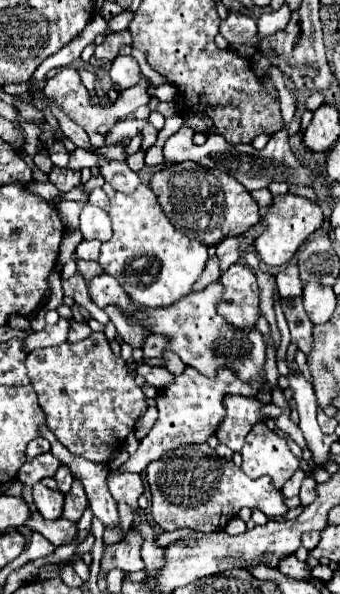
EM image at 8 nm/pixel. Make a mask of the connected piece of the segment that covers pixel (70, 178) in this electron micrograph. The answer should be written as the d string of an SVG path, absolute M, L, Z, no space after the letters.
M54 166L48 178L60 192L70 192L72 188L76 188L80 184L80 172L78 170L70 170L70 168Z

